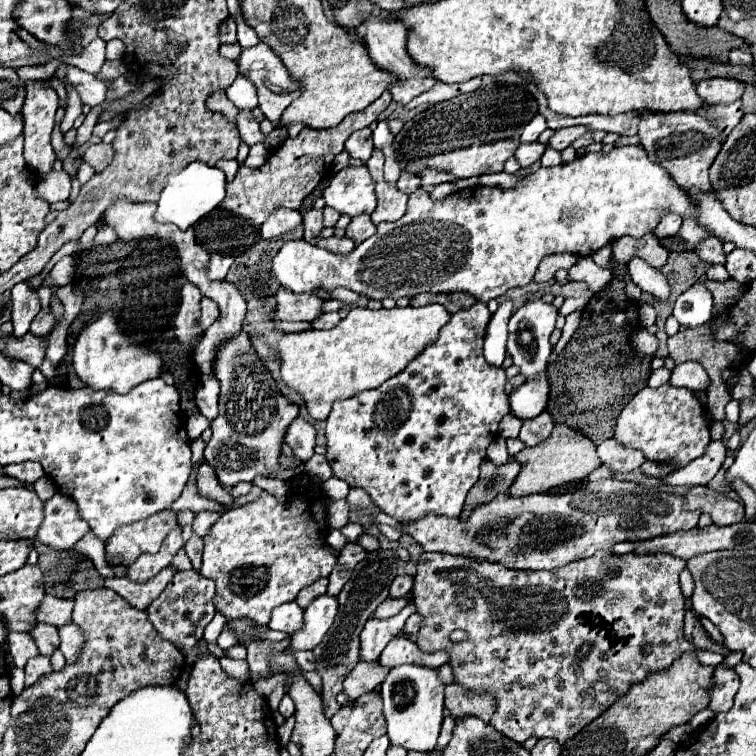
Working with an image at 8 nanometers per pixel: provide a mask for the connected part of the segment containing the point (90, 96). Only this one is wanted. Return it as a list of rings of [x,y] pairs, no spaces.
[[[61,64],[61,66],[57,68],[55,78],[61,80],[61,82],[69,80],[69,82],[77,88],[83,104],[87,104],[87,106],[91,106],[91,108],[103,104],[105,98],[107,98],[107,84],[101,82],[97,76],[87,74],[87,72],[83,72],[83,70],[75,68],[75,66],[65,66],[65,64]]]

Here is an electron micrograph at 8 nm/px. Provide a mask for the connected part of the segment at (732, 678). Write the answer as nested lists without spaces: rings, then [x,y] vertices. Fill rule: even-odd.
[[[719,664],[715,668],[715,686],[711,688],[711,704],[713,712],[727,712],[733,706],[733,698],[739,688],[739,676],[733,668]]]

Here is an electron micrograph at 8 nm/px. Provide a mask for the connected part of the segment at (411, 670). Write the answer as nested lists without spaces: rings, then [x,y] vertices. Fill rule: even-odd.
[[[405,664],[389,670],[379,688],[379,694],[383,700],[387,736],[391,744],[419,752],[431,752],[435,748],[443,722],[443,688],[445,684],[439,680],[439,672],[435,668]]]

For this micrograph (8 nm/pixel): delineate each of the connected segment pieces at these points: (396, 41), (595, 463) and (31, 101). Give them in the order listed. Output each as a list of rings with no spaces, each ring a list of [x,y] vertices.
[[[381,12],[381,14],[377,14],[377,16],[371,14],[371,16],[363,22],[363,26],[365,26],[365,44],[367,44],[367,48],[369,48],[371,60],[373,60],[375,64],[379,64],[383,70],[393,72],[393,74],[397,76],[397,82],[391,84],[391,88],[389,88],[393,100],[399,102],[399,104],[409,104],[415,96],[427,92],[437,80],[431,78],[425,68],[413,64],[411,56],[409,56],[407,50],[405,50],[405,42],[407,42],[407,30],[405,30],[405,26],[403,26],[401,22],[397,22],[397,20],[395,20],[395,22],[383,22],[387,16],[389,16],[389,12]]]
[[[555,424],[553,436],[549,440],[541,442],[537,448],[523,448],[511,460],[521,464],[521,472],[515,478],[513,486],[509,488],[509,496],[527,496],[527,494],[535,494],[535,492],[547,492],[565,482],[583,480],[595,468],[601,466],[601,460],[597,460],[595,444],[587,436],[567,428],[563,424]]]
[[[27,82],[27,98],[23,108],[25,118],[25,162],[37,174],[45,174],[53,168],[57,160],[55,150],[51,148],[49,134],[55,126],[55,112],[59,98],[53,88],[43,86],[41,82]]]

